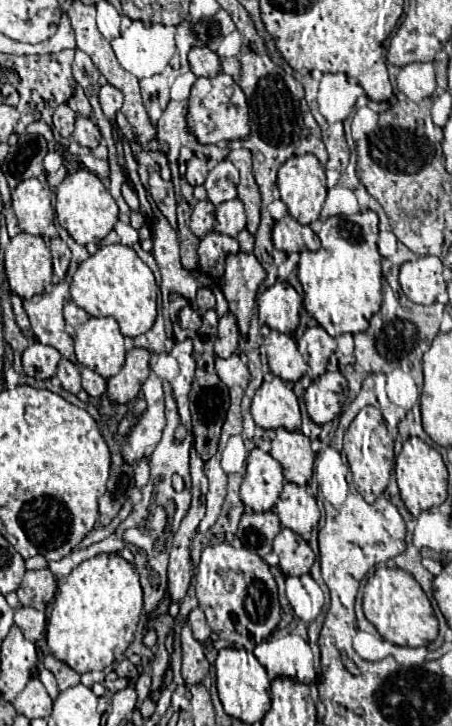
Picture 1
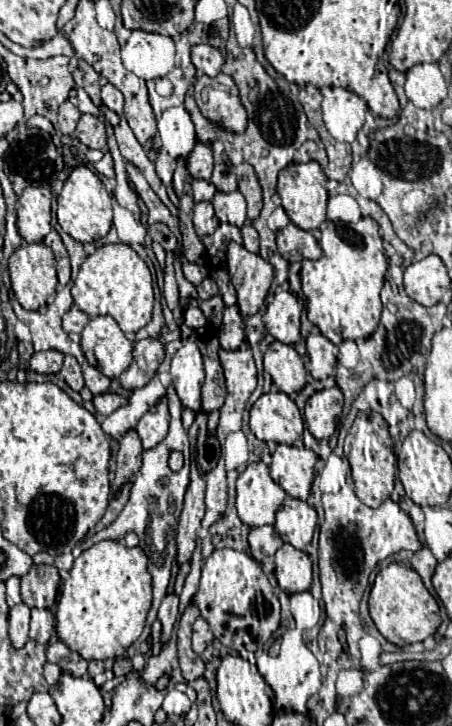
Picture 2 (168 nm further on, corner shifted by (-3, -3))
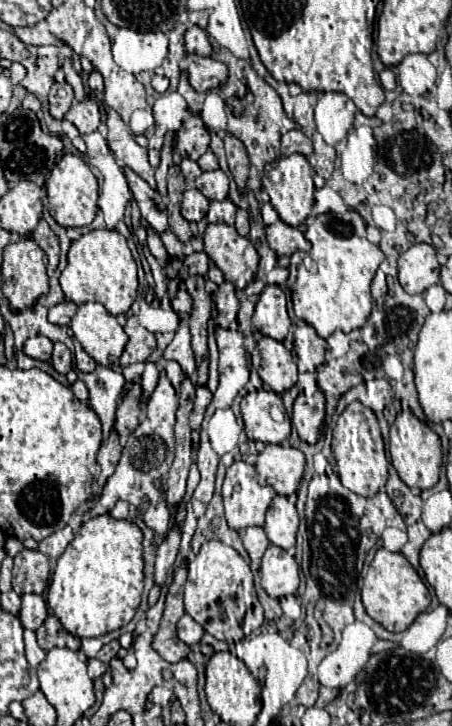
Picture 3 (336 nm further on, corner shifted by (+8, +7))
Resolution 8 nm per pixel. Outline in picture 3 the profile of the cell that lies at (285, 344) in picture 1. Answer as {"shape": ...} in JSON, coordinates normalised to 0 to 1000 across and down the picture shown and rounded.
{"shape":[[[577,466],[555,488],[555,499],[582,529],[613,543],[626,543],[657,526],[653,493],[617,468]]]}

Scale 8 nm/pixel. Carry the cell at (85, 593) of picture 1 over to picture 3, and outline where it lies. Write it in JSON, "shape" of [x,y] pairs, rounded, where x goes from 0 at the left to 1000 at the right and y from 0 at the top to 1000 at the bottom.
{"shape":[[[241,708],[192,716],[162,747],[126,771],[104,832],[170,879],[215,879],[285,860],[316,815],[316,736],[285,716],[254,716]]]}

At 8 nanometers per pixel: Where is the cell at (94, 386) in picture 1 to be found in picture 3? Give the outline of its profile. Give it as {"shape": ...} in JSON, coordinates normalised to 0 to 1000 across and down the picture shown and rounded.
{"shape":[[[166,471],[166,501],[175,512],[206,512],[206,507],[215,504],[210,496],[201,490],[192,490],[192,485],[179,479],[175,471]]]}

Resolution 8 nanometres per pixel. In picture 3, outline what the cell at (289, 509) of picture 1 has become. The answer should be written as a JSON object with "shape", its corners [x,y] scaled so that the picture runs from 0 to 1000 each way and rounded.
{"shape":[[[608,683],[586,711],[586,733],[600,749],[639,758],[653,752],[653,736],[662,727],[662,708],[653,694],[635,689],[635,683]]]}

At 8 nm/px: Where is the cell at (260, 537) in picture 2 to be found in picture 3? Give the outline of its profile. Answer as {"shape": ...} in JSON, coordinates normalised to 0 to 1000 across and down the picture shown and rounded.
{"shape":[[[560,725],[560,727],[533,730],[533,744],[538,744],[538,752],[551,760],[551,769],[560,774],[573,774],[582,760],[595,752],[595,741],[586,738],[586,730],[577,725]]]}

